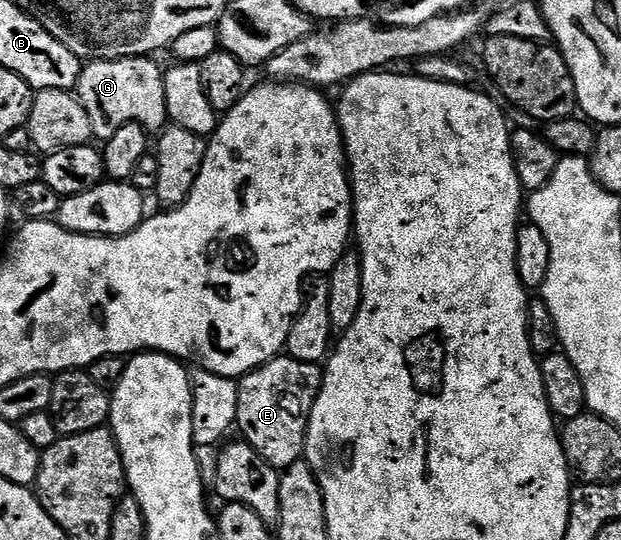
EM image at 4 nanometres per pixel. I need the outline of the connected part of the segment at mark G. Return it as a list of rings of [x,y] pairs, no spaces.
[[[135,55],[129,59],[94,59],[83,64],[74,94],[82,109],[86,109],[86,117],[90,117],[90,129],[97,140],[114,137],[122,125],[131,123],[142,124],[149,133],[164,130],[169,122],[164,71],[154,60]]]

